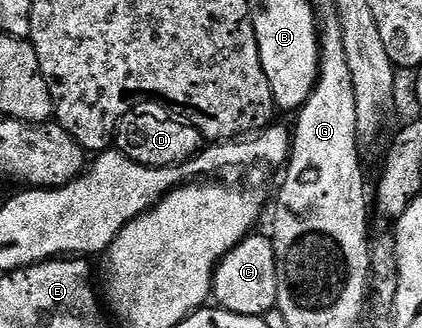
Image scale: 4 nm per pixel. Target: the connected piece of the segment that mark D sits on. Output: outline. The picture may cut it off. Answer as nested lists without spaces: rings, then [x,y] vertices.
[[[141,102],[119,122],[113,139],[114,149],[142,166],[181,166],[204,149],[203,133],[176,116],[162,102]]]

